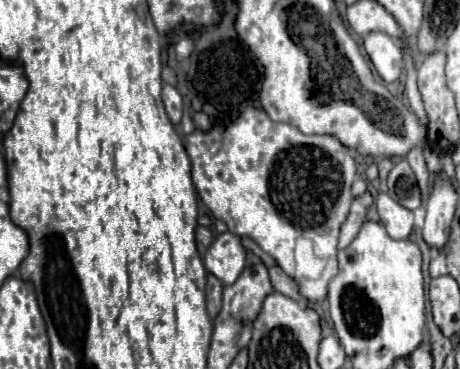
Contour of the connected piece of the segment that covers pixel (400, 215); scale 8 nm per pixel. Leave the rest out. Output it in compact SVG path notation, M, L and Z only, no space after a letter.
M380 192L376 198L378 214L380 214L380 224L388 230L388 234L396 240L404 240L410 236L414 228L414 214L394 202L386 192Z

